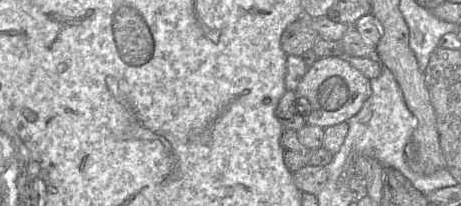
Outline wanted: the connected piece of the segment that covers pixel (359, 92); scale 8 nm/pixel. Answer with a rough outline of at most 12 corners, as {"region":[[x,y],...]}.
{"region":[[341,57],[319,58],[295,92],[306,124],[348,122],[372,94]]}

